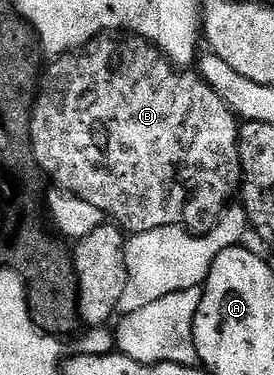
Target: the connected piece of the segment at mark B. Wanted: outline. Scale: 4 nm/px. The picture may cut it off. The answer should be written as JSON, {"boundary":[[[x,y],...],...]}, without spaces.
{"boundary":[[[99,37],[76,51],[55,57],[51,61],[54,63],[45,67],[34,103],[34,119],[30,125],[30,139],[39,171],[45,174],[57,189],[66,190],[69,194],[78,196],[80,200],[88,200],[88,204],[94,205],[95,208],[100,208],[100,212],[104,212],[107,219],[121,226],[127,235],[133,236],[152,232],[156,228],[173,226],[187,232],[212,230],[231,205],[230,197],[239,193],[242,184],[242,161],[238,147],[239,119],[201,76],[175,66],[158,47],[149,44],[133,46],[130,42],[113,42],[110,38],[113,37]]]}

